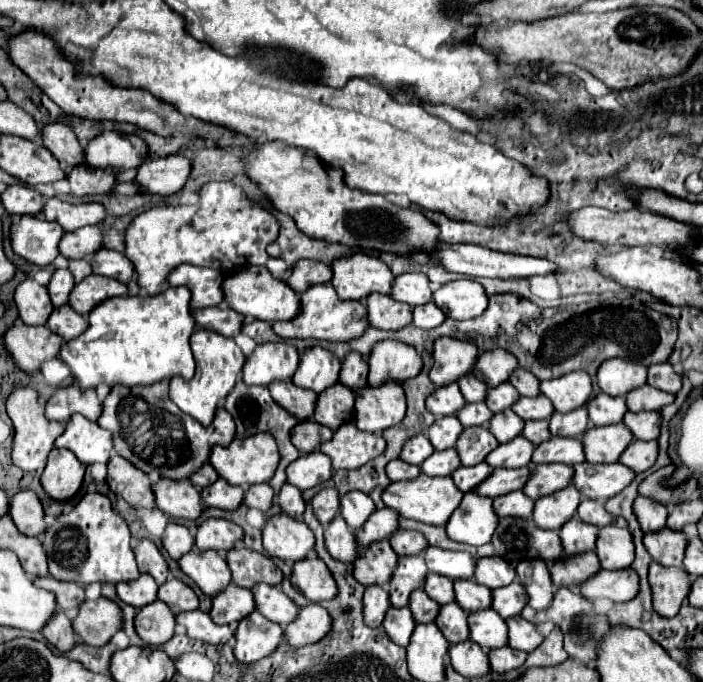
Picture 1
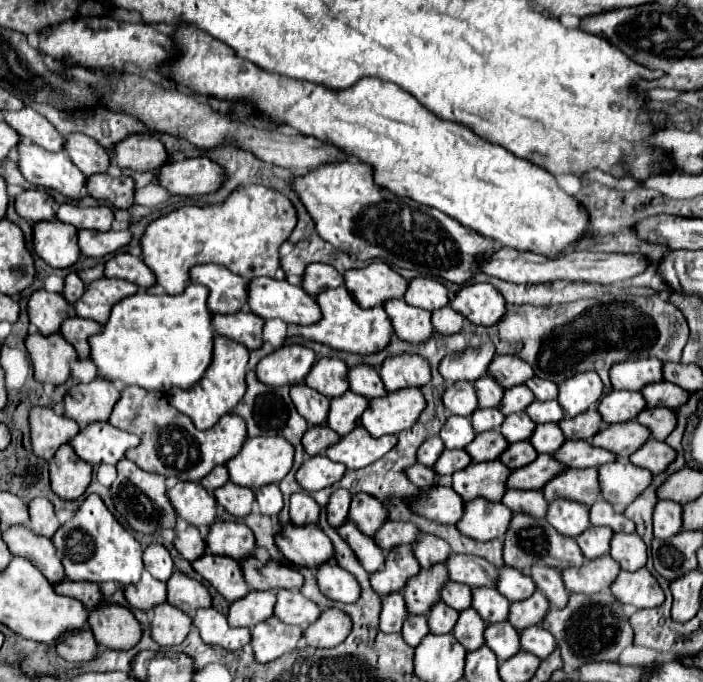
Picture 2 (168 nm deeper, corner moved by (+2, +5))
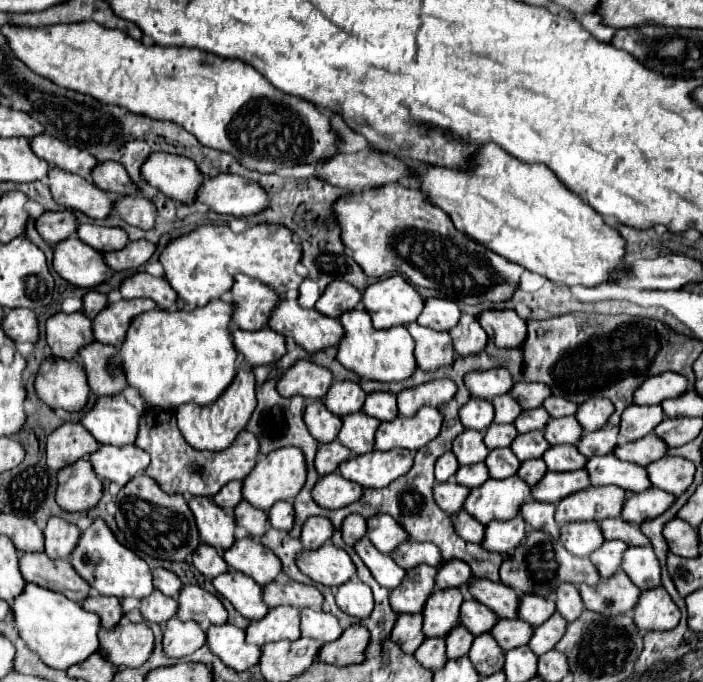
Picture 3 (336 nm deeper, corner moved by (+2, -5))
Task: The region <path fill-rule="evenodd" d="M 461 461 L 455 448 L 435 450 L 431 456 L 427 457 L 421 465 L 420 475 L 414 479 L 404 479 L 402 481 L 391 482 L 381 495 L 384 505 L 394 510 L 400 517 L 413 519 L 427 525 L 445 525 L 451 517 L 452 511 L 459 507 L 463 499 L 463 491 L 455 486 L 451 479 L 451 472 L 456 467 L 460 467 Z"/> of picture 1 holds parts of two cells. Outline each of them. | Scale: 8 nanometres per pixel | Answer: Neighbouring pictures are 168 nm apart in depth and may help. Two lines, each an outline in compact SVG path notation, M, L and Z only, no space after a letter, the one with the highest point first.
M455 448L444 449L443 451L435 450L431 456L427 457L421 465L420 470L424 475L429 477L451 476L451 472L456 467L460 467L461 461Z
M420 473L414 479L391 482L381 495L384 505L394 510L400 517L413 519L427 525L445 525L451 517L452 511L459 507L463 499L463 491L455 486L450 476L429 477Z

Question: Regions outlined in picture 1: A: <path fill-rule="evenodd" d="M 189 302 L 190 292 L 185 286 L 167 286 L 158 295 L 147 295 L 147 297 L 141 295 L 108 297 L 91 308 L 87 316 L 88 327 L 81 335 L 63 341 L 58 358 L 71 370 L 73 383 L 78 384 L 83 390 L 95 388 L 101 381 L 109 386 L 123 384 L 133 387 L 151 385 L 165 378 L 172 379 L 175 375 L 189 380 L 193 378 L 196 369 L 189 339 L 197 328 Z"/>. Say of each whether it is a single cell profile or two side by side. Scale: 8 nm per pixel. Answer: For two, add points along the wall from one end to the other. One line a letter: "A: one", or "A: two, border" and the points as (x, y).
A: one

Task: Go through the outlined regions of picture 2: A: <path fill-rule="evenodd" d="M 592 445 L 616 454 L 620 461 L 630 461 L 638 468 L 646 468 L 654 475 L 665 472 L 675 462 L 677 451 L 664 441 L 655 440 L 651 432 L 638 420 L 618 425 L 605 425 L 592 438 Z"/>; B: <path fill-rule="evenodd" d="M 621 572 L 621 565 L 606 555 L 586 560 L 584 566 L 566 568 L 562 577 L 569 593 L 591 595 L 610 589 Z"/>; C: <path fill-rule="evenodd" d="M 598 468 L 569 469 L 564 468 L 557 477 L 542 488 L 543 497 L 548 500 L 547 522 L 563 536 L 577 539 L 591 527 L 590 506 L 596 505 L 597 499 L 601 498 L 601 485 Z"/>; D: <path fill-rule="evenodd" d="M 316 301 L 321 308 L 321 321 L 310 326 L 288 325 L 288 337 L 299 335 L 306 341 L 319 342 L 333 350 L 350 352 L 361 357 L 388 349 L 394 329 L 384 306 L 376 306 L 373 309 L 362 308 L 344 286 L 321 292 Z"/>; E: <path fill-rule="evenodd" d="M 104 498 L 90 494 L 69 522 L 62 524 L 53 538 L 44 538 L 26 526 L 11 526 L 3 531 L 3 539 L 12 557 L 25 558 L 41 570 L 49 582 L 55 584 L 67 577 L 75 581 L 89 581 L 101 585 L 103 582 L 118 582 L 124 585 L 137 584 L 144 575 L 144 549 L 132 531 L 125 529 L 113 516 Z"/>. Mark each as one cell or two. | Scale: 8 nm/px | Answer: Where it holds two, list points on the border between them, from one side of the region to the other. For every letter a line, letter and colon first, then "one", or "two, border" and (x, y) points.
A: two, border (651, 437), (639, 449), (629, 459)
B: one
C: two, border (549, 503), (562, 498), (564, 500), (580, 502), (589, 507)
D: one
E: two, border (52, 539), (51, 541), (56, 549), (56, 553), (60, 557), (60, 562), (66, 576)

